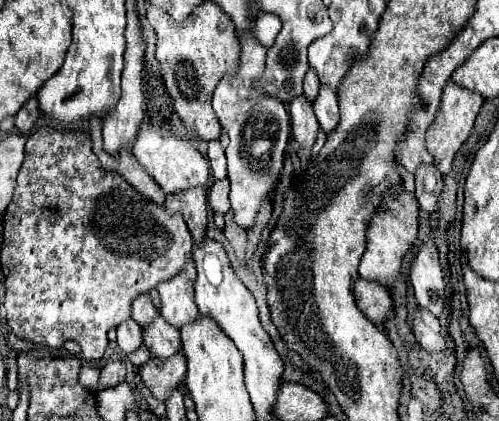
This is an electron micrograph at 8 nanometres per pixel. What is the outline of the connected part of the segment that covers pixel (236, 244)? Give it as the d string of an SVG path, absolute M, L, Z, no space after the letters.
M230 211L226 213L226 227L224 227L224 235L230 241L230 245L236 251L236 257L240 261L240 265L244 265L244 251L246 251L246 231L238 229L238 225L234 225L234 217L230 217Z

